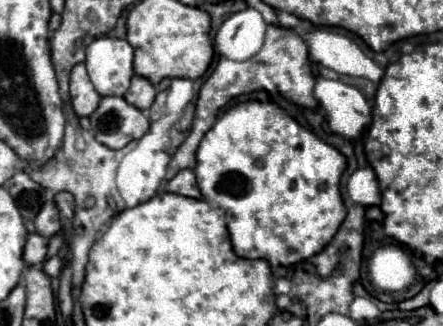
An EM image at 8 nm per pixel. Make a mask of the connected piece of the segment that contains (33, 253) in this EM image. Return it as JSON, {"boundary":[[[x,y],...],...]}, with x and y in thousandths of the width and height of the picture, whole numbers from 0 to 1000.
{"boundary":[[[84,712],[65,718],[61,748],[56,748],[56,773],[52,773],[52,791],[56,791],[61,816],[102,798],[102,785],[106,785],[106,742],[111,742],[111,730],[97,730]]]}

